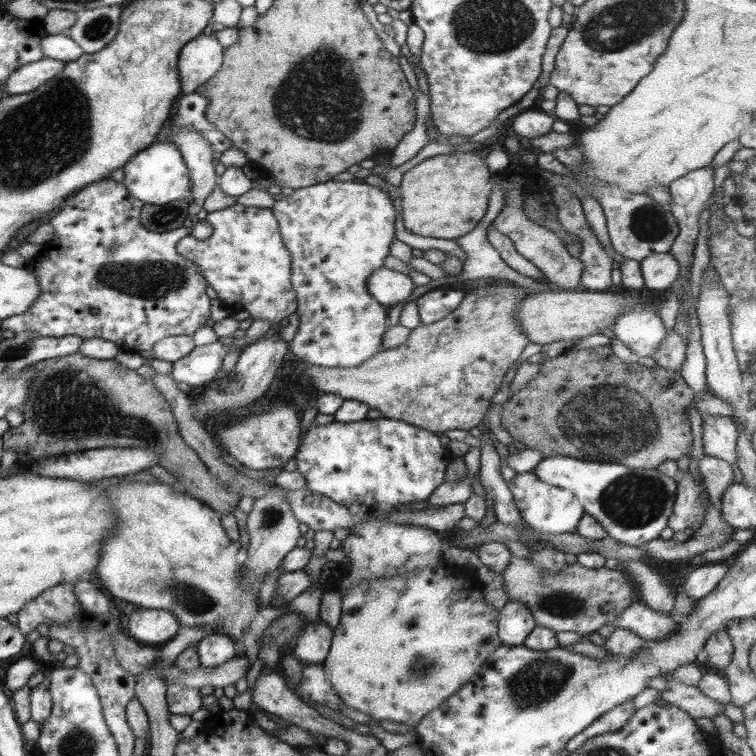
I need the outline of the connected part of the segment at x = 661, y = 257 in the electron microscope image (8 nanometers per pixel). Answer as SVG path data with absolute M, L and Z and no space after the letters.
M668 253L647 256L639 262L644 288L665 290L676 280L678 266Z

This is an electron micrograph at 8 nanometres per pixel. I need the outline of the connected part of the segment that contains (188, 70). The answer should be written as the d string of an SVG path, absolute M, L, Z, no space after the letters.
M199 33L186 42L178 56L180 92L193 93L200 84L209 80L219 70L223 48L213 34Z

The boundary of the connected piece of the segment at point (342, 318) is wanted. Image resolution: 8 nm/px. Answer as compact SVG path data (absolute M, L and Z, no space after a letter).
M330 179L295 189L290 196L275 201L271 214L291 258L290 283L296 294L295 313L299 318L299 326L287 344L289 351L306 364L327 368L351 368L369 360L381 350L388 308L369 296L365 281L369 273L383 267L384 258L389 256L389 244L395 240L395 212L390 199L373 186Z

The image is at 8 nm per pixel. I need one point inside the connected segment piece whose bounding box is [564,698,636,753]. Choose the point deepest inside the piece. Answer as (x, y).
(614, 719)

